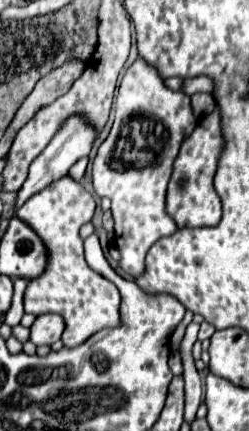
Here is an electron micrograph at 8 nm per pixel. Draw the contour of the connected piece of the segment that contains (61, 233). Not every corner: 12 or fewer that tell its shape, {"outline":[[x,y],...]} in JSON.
{"outline":[[69,175],[17,211],[49,255],[25,313],[65,347],[119,325],[117,287],[83,257],[95,199]]}

